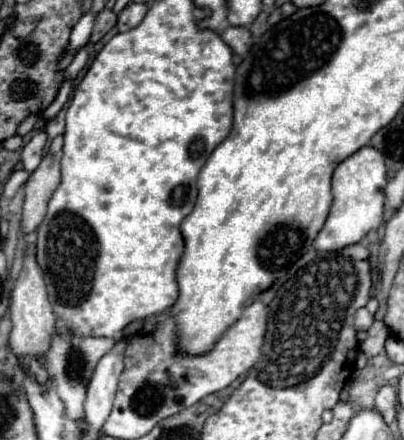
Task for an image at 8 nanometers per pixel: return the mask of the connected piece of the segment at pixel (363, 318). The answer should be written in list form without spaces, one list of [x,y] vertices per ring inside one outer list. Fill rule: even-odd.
[[[360,308],[356,312],[356,330],[368,330],[374,322],[374,316],[370,316],[370,312],[366,308]]]

